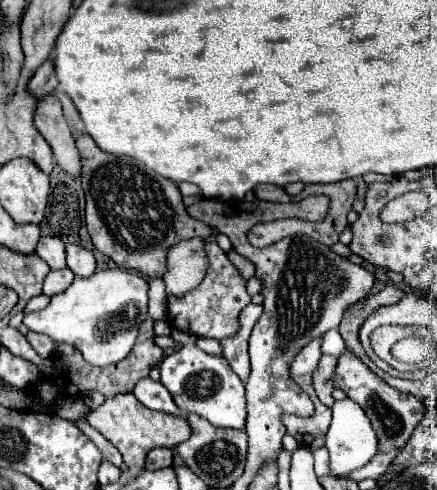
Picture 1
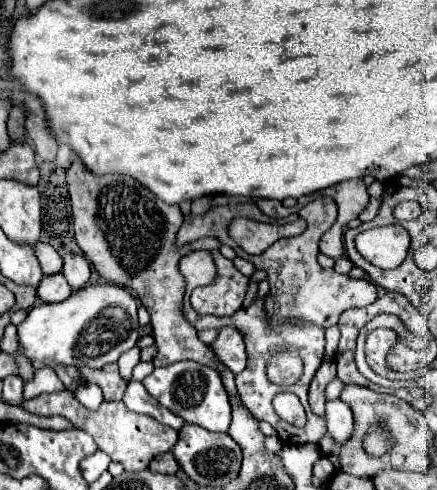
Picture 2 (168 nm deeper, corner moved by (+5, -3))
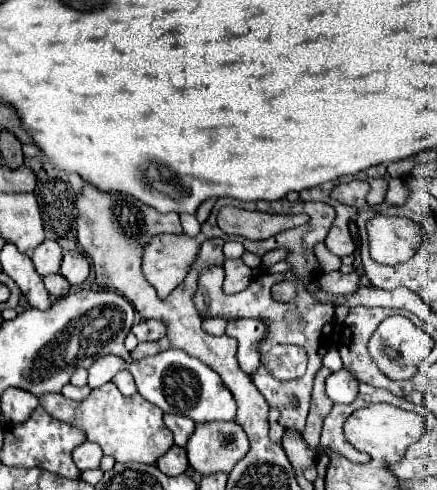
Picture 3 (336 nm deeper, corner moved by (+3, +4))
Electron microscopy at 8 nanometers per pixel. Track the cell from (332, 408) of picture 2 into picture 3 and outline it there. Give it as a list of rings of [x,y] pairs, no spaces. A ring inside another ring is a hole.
[[[348,369],[334,371],[326,379],[326,393],[334,403],[352,403],[358,395],[360,381],[354,377],[354,373],[348,373]]]

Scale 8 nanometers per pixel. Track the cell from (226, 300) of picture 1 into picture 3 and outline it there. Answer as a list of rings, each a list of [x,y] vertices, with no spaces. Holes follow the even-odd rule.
[[[234,259],[234,261],[226,261],[224,263],[224,271],[226,271],[226,279],[224,279],[224,293],[232,295],[232,293],[240,293],[250,285],[252,279],[252,269],[248,269],[244,265],[242,259]]]

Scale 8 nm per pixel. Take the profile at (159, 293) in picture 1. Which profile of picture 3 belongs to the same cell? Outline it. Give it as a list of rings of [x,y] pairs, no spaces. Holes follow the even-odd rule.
[[[106,383],[98,389],[92,389],[92,393],[76,403],[66,399],[60,393],[46,393],[40,397],[40,405],[56,419],[68,421],[70,425],[76,425],[82,429],[88,437],[88,441],[94,441],[102,447],[104,455],[114,457],[118,463],[128,463],[128,461],[138,461],[138,463],[148,463],[154,465],[158,457],[162,457],[172,445],[172,431],[164,425],[160,409],[156,405],[144,401],[138,393],[124,397],[114,383]]]

